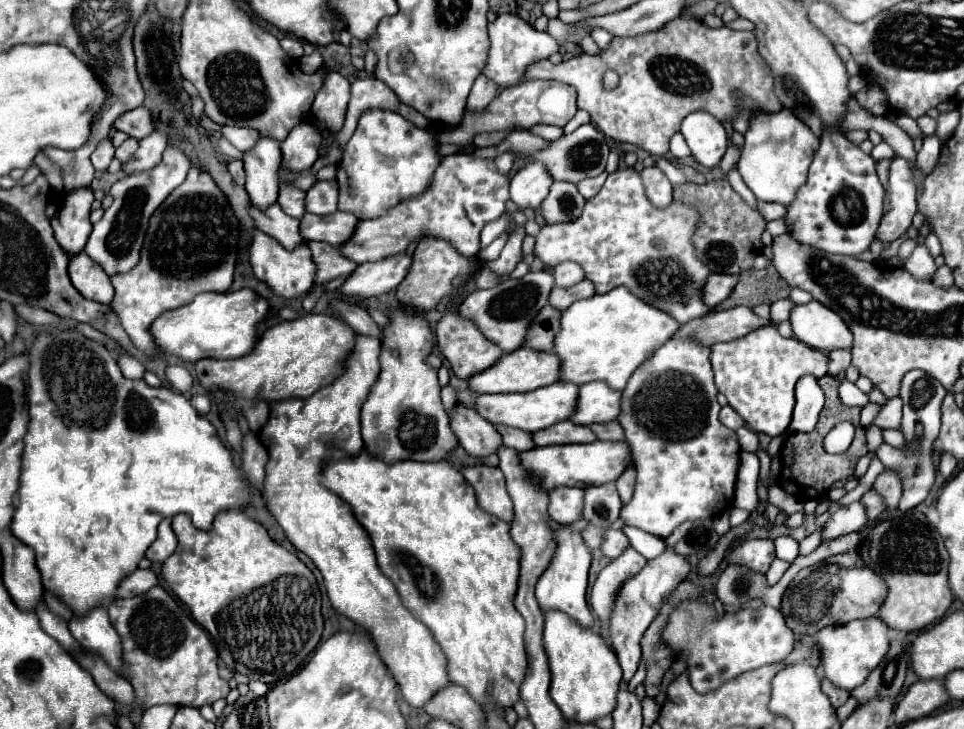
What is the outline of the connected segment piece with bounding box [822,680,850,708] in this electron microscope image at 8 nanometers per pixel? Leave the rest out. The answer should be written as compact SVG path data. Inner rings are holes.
M822 680L822 690L824 690L824 694L830 698L830 702L832 702L834 708L840 708L840 706L848 700L848 696L850 696L846 690L838 688L836 684L832 684L832 682L828 682L828 680Z

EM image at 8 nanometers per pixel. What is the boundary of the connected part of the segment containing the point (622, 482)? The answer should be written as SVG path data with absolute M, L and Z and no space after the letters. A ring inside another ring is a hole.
M634 466L626 468L626 472L616 480L616 486L618 486L618 494L620 494L620 500L622 504L630 502L632 494L634 494L634 478L636 478L636 470Z

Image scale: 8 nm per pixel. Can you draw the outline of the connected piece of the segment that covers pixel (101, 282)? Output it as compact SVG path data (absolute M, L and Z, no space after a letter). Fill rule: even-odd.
M78 252L70 258L68 274L70 274L74 288L84 298L106 304L106 306L112 302L114 288L110 284L110 276L86 252Z

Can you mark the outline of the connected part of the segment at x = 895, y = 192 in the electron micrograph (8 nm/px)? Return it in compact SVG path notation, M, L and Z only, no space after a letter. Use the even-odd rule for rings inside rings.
M894 158L890 164L890 182L888 196L892 210L882 218L876 238L882 242L898 240L912 224L912 216L916 214L916 188L912 182L910 162L904 158Z

